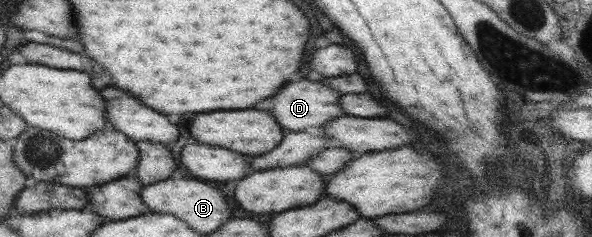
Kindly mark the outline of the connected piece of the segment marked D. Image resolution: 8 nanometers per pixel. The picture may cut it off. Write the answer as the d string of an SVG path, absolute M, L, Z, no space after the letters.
M289 82L285 84L277 94L273 94L271 100L271 116L279 124L283 132L299 132L303 130L317 130L324 122L334 119L335 117L346 115L338 105L338 96L341 94L333 89L319 84L319 82Z

